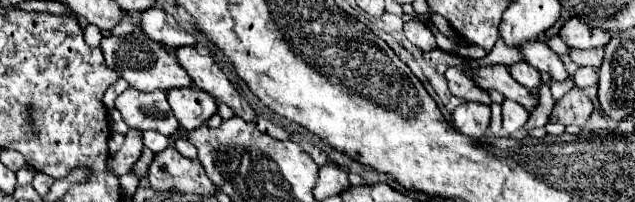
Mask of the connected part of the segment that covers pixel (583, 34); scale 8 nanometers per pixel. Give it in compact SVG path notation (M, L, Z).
M570 18L560 28L558 36L564 40L566 46L580 48L580 50L592 50L598 46L606 46L610 40L610 32L606 32L602 28L590 28L588 24L580 22L578 18Z

